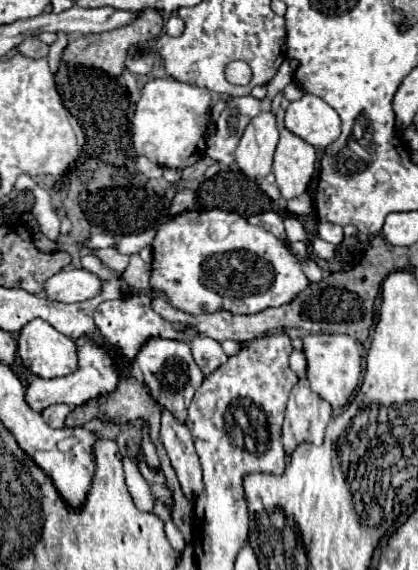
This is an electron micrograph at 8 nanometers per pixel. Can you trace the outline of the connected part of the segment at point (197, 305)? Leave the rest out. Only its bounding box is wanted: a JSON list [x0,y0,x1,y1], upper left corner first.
[150,209,308,315]

